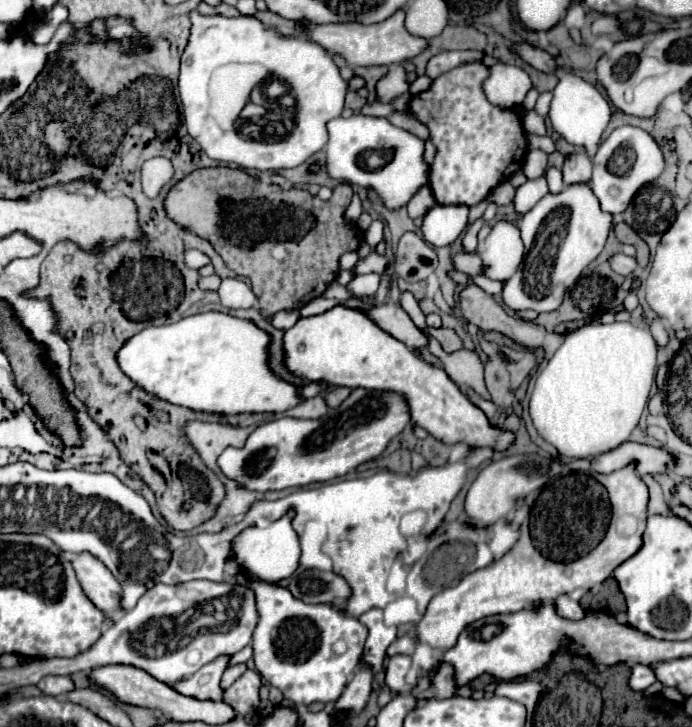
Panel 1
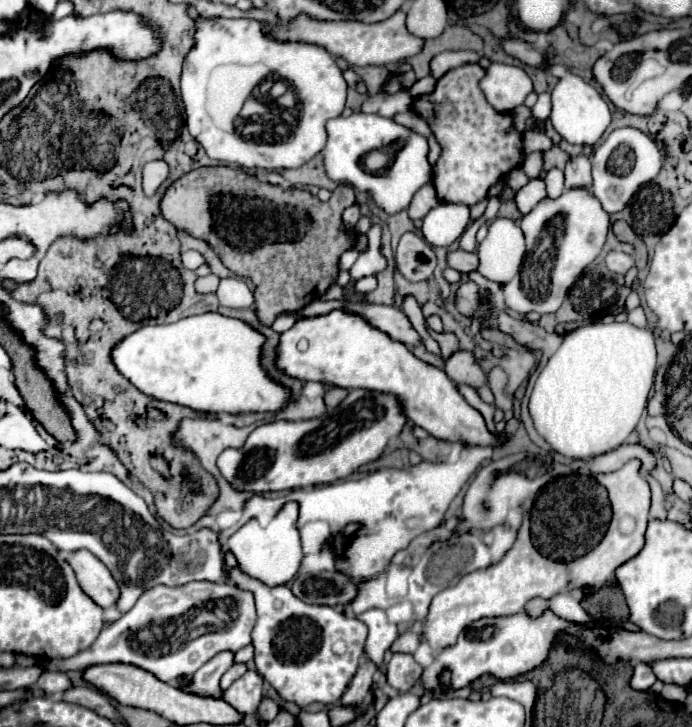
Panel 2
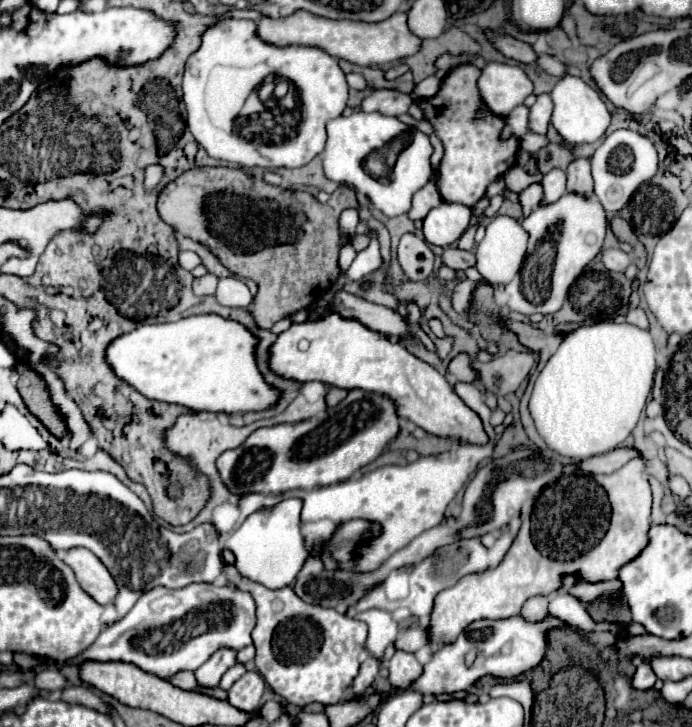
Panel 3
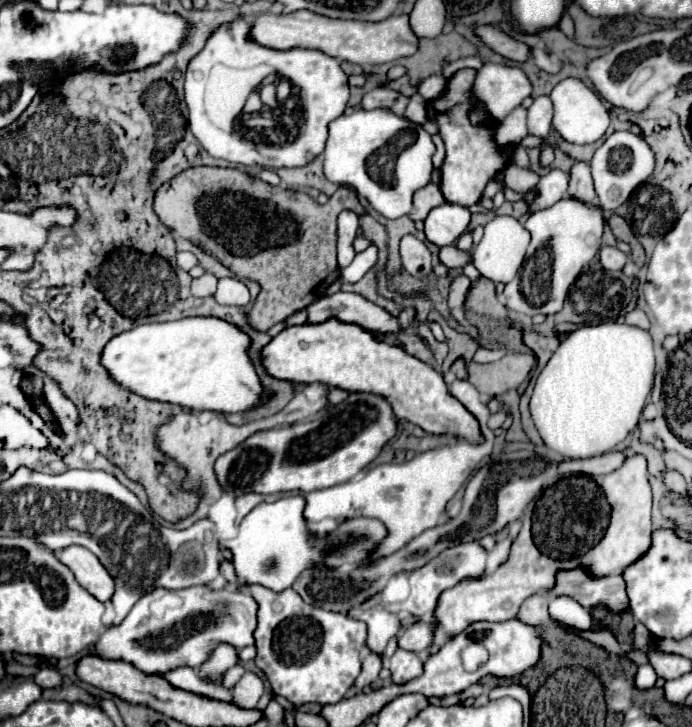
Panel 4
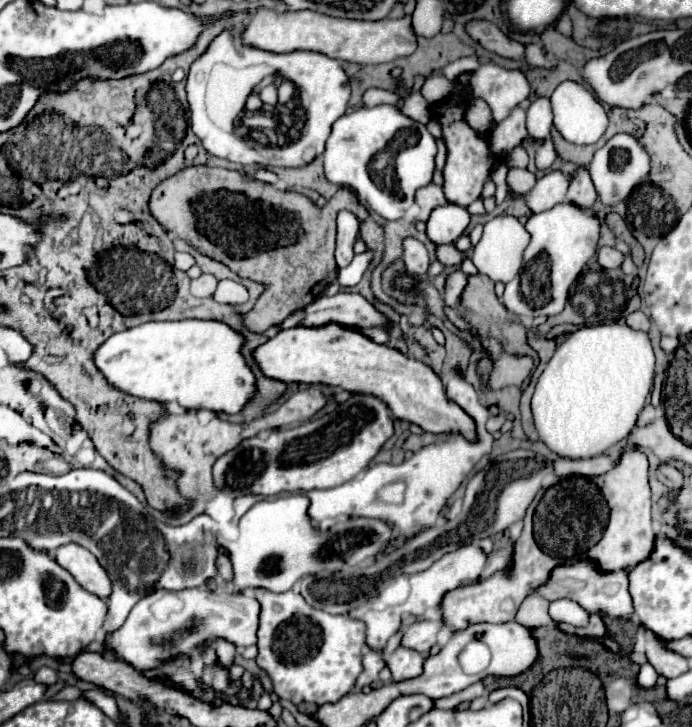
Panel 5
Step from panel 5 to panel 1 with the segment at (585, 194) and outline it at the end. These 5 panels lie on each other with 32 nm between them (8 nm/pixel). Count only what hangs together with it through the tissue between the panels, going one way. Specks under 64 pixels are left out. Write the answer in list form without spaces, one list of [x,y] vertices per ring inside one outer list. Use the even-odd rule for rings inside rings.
[[[586,152],[572,154],[572,156],[566,158],[562,172],[564,172],[564,184],[566,186],[570,186],[570,184],[588,184],[590,176],[592,176],[592,162],[586,156]]]

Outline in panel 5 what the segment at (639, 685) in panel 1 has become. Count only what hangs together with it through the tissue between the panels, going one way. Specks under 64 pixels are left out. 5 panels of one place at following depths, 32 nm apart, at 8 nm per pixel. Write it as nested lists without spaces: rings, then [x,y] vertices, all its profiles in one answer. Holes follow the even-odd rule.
[[[642,664],[642,668],[640,668],[640,674],[638,674],[638,684],[642,686],[642,688],[652,688],[654,684],[656,684],[656,680],[658,680],[658,674],[656,674],[656,670],[652,668],[652,664]]]

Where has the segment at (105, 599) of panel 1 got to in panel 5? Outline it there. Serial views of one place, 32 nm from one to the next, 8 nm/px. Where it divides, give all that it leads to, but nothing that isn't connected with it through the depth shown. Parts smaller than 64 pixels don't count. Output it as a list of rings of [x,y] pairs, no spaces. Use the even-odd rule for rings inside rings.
[[[64,544],[52,552],[52,558],[64,570],[68,570],[84,590],[100,598],[106,598],[108,592],[112,592],[112,582],[108,580],[108,574],[104,572],[96,556],[88,552],[84,546]]]

